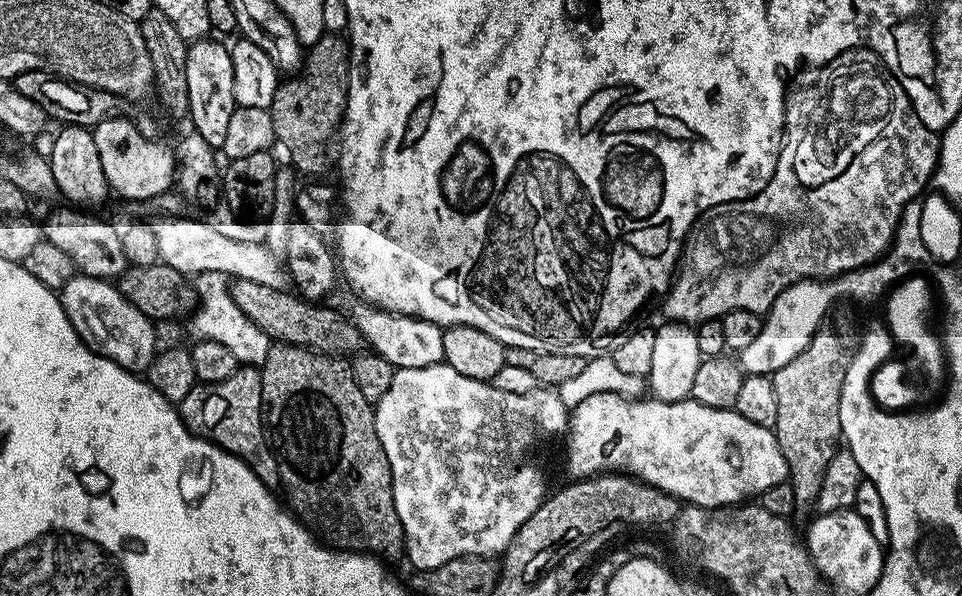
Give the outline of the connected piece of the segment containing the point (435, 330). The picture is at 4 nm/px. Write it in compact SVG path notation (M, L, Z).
M363 302L357 305L354 323L359 332L364 335L365 345L382 358L386 358L386 362L390 362L393 368L421 368L422 366L434 366L443 361L442 334L444 328L441 325L429 320L419 320L416 316L403 316L397 312L388 312L385 308L377 308Z

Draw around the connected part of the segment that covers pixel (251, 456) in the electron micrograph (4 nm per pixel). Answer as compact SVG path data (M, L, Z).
M237 367L236 372L230 374L230 378L213 384L197 382L190 394L180 400L178 411L184 419L184 425L195 436L212 441L222 451L234 454L239 460L246 462L266 487L275 489L280 484L276 453L268 445L268 433L264 431L259 367Z

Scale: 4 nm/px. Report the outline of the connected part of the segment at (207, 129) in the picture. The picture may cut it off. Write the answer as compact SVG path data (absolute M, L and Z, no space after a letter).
M213 38L194 40L188 44L186 58L186 86L188 87L187 115L192 116L195 135L203 138L213 150L223 149L226 134L230 131L226 125L230 122L230 114L234 114L237 102L234 98L234 68L232 53L223 48Z

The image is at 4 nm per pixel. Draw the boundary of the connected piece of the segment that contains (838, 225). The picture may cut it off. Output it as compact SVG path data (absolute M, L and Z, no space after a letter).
M860 46L837 56L834 68L837 68L836 77L828 84L828 97L824 96L822 100L824 116L817 115L799 133L800 141L797 142L793 152L781 151L771 182L758 195L751 196L749 200L732 200L728 204L707 208L705 212L701 212L696 217L694 223L687 229L682 240L682 255L678 261L678 267L675 269L674 279L668 291L662 296L665 321L698 326L703 320L719 320L730 310L750 310L766 314L772 308L772 303L778 298L778 294L782 294L782 290L791 284L797 284L800 280L835 278L867 269L869 266L875 265L889 251L896 235L896 228L900 225L900 215L904 212L904 206L913 203L921 195L926 182L931 181L932 173L936 170L938 140L926 126L922 126L922 118L918 118L918 114L912 108L906 90L902 90L889 79L889 70L886 65L881 62L879 56L868 51L867 47Z

